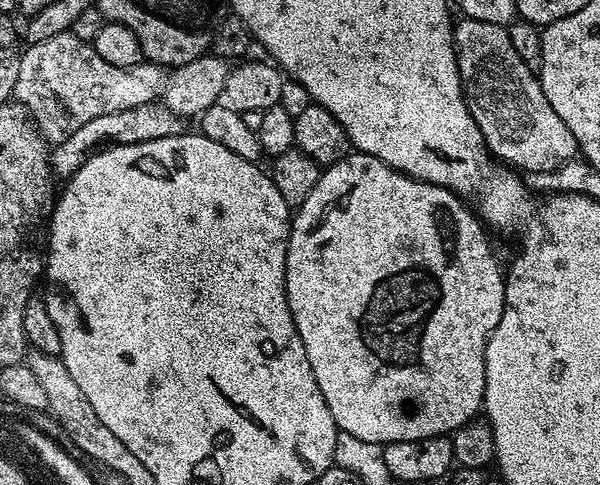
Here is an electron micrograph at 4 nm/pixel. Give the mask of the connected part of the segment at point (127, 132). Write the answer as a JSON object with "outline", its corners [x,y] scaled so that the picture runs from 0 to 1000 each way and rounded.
{"outline":[[[257,210],[252,214],[233,214],[223,223],[213,223],[192,235],[172,235],[172,243],[152,243],[110,280],[103,297],[93,299],[85,313],[85,346],[97,365],[113,367],[137,346],[157,313],[190,297],[237,297],[258,285],[278,285],[280,280],[298,280],[310,270],[310,249],[277,223],[273,212]]]}

